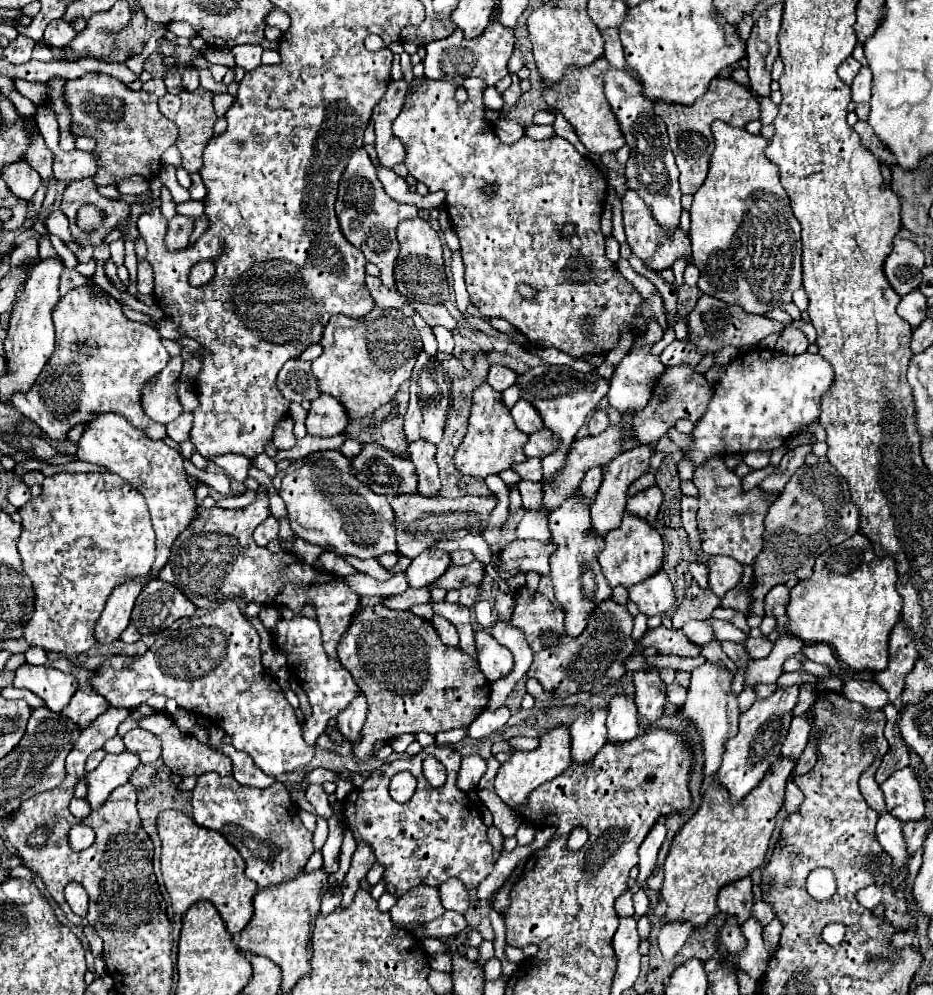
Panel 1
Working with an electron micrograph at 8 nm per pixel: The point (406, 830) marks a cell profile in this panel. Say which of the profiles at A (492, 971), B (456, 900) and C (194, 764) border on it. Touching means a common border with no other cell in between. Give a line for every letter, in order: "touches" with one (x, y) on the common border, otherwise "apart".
A: apart
B: touches (460, 882)
C: apart

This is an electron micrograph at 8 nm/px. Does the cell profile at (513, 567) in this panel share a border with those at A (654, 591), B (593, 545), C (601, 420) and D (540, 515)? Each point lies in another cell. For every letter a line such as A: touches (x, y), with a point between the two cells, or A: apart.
A: apart
B: touches (551, 554)
C: apart
D: touches (534, 539)

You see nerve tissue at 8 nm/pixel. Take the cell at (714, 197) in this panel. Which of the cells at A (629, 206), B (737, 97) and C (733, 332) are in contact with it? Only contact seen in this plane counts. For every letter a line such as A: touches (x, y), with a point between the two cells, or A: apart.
A: touches (690, 247)
B: touches (713, 146)
C: touches (732, 304)

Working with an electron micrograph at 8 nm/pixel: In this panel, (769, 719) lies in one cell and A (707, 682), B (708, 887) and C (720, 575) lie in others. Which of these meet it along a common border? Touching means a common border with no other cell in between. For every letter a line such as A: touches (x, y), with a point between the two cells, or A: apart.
A: touches (727, 741)
B: touches (750, 791)
C: apart

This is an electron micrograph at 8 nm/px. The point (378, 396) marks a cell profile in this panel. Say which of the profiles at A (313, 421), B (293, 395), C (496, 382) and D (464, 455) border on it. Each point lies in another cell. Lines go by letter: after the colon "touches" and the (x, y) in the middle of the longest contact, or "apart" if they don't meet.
A: touches (339, 403)
B: touches (315, 378)
C: apart
D: apart

